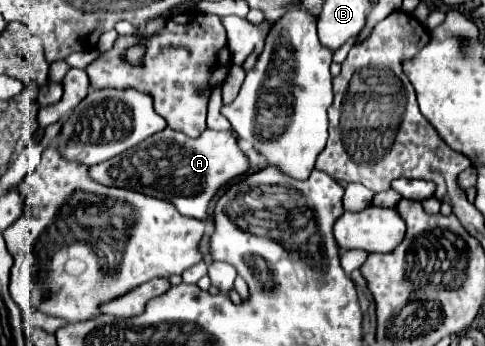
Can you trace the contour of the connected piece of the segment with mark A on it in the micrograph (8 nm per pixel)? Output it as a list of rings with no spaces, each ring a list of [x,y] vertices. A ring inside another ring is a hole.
[[[163,129],[137,147],[89,167],[89,177],[101,185],[133,189],[151,197],[173,201],[181,215],[205,219],[207,205],[217,189],[243,175],[247,169],[247,157],[231,133],[205,131],[203,137],[191,139],[179,131]]]

